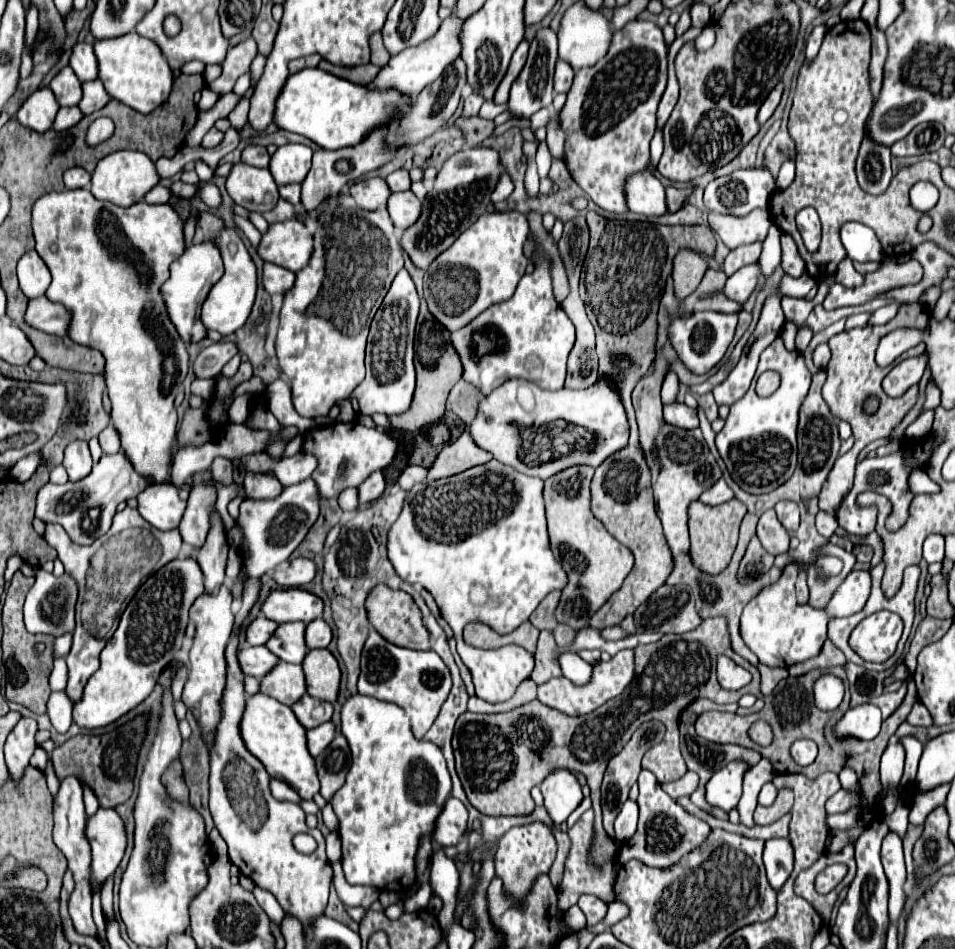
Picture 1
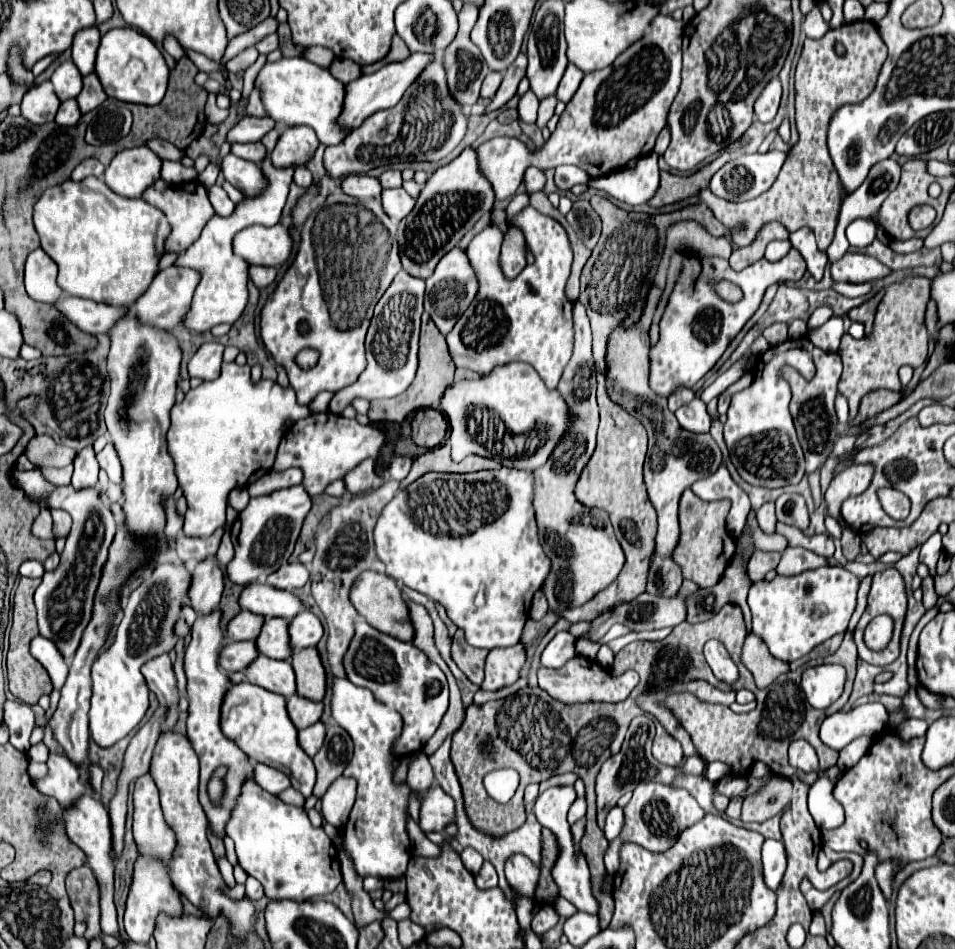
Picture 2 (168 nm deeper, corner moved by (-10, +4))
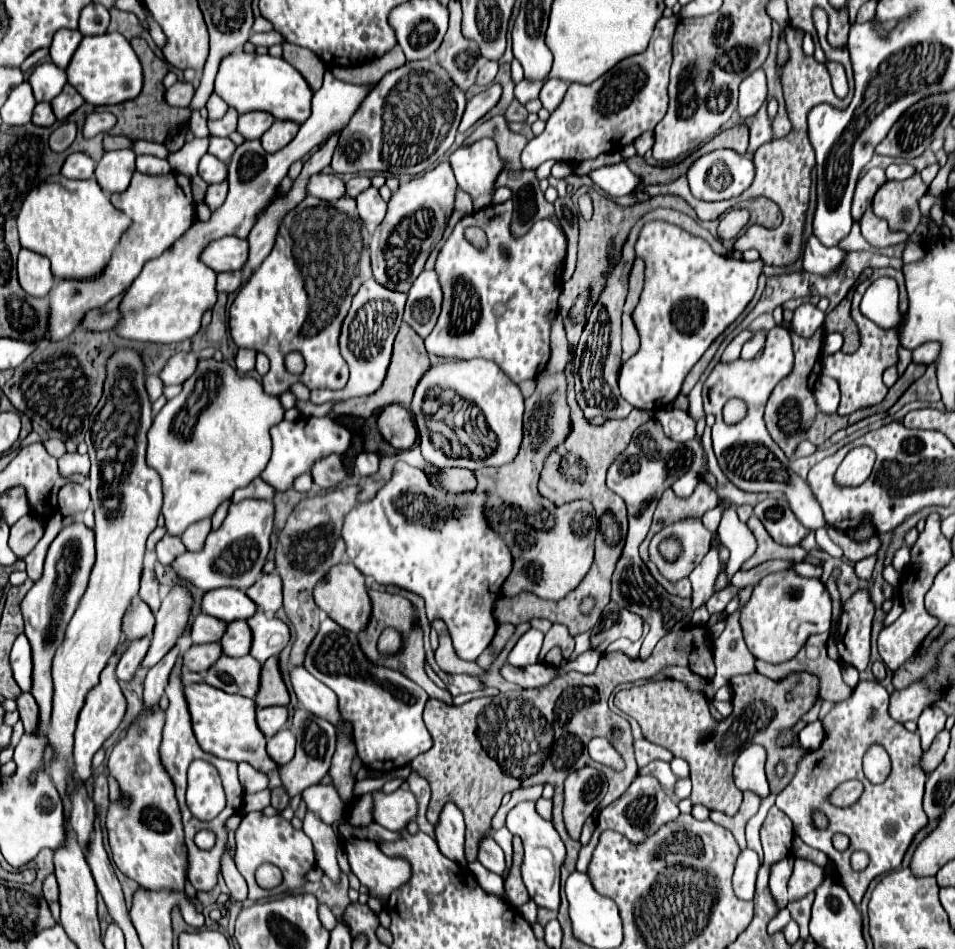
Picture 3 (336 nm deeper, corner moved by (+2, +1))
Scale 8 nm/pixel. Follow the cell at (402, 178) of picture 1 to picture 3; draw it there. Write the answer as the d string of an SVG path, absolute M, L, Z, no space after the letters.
M357 175L357 177L347 181L347 197L357 197L367 187L371 187L371 179L365 175Z

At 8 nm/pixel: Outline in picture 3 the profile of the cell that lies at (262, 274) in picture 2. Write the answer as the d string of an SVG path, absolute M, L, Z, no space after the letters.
M229 271L229 273L217 273L217 283L215 289L217 291L225 291L225 293L235 293L243 283L241 271Z

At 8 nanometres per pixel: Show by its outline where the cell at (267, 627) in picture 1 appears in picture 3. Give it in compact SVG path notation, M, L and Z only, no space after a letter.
M201 613L193 619L189 635L191 635L193 643L213 643L213 641L221 639L225 627L227 627L227 623Z

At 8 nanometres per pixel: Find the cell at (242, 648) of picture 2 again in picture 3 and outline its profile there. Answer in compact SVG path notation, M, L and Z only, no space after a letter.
M217 643L191 645L185 653L181 653L185 669L195 671L195 673L209 669L219 659L219 655L221 655L221 645L217 645Z

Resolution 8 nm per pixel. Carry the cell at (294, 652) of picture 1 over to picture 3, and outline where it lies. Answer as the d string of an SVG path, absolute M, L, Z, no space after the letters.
M245 621L227 623L223 637L219 639L223 655L227 657L243 657L249 653L251 647L251 631L247 629Z

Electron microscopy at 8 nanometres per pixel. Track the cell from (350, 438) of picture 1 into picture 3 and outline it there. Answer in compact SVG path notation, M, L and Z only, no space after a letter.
M309 417L309 419L297 419L297 421L281 421L277 425L271 427L271 441L273 441L273 455L267 463L267 467L261 473L261 479L265 483L269 483L271 487L275 487L277 491L287 491L293 485L293 479L299 477L301 473L307 473L311 469L311 465L329 455L329 453L337 453L343 455L347 451L347 447L351 445L351 433L331 421L329 417Z

